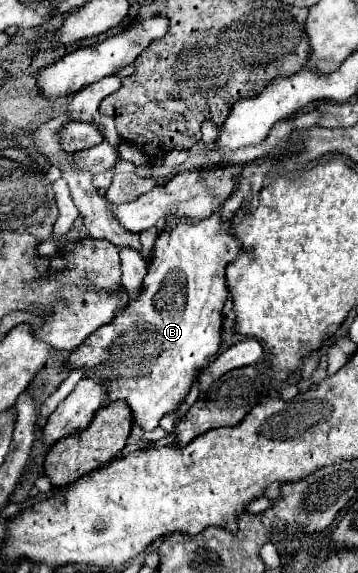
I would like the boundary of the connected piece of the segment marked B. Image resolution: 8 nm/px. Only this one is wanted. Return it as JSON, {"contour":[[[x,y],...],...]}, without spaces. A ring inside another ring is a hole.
{"contour":[[[218,207],[210,217],[194,221],[190,217],[170,215],[166,229],[158,235],[154,245],[154,259],[144,277],[144,295],[120,311],[114,323],[94,331],[70,357],[68,365],[72,369],[84,365],[86,375],[100,379],[108,387],[110,401],[124,399],[134,415],[134,421],[152,431],[158,427],[158,421],[176,411],[186,399],[190,387],[196,381],[196,375],[216,359],[220,349],[220,325],[222,325],[222,307],[228,295],[224,269],[240,253],[240,241],[230,233],[230,223],[222,219],[222,207]]]}

